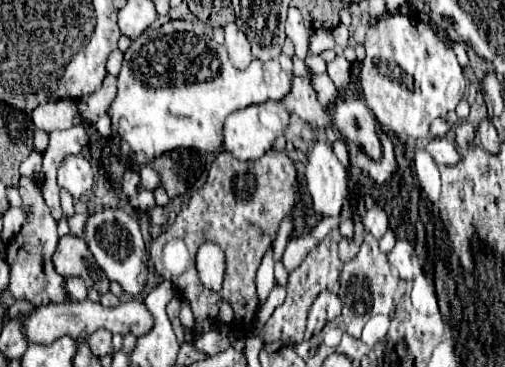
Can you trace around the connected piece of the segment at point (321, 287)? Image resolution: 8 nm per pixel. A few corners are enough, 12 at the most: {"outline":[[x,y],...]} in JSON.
{"outline":[[338,229],[289,273],[263,341],[303,341],[313,299],[341,273]]}

